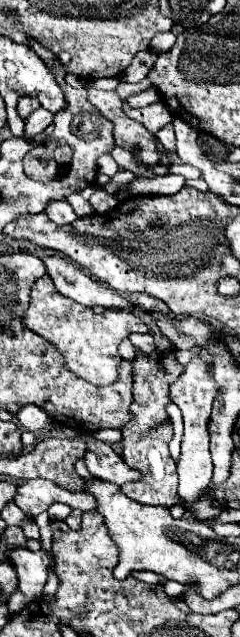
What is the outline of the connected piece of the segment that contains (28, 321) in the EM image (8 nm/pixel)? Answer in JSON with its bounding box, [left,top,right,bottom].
[25,275,149,385]

